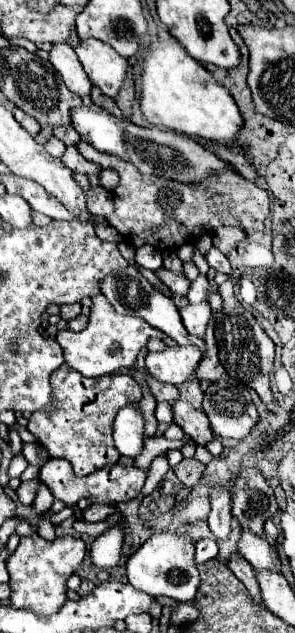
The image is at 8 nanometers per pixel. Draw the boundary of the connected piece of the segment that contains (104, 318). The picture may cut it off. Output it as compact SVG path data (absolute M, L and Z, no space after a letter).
M96 294L92 296L92 312L90 312L90 322L82 332L72 332L72 330L60 330L56 340L64 350L64 360L68 366L76 368L80 374L88 378L104 376L120 368L134 368L136 366L136 356L138 352L146 346L148 338L164 338L164 332L158 332L146 320L138 316L122 316L118 314L110 302L102 296Z

